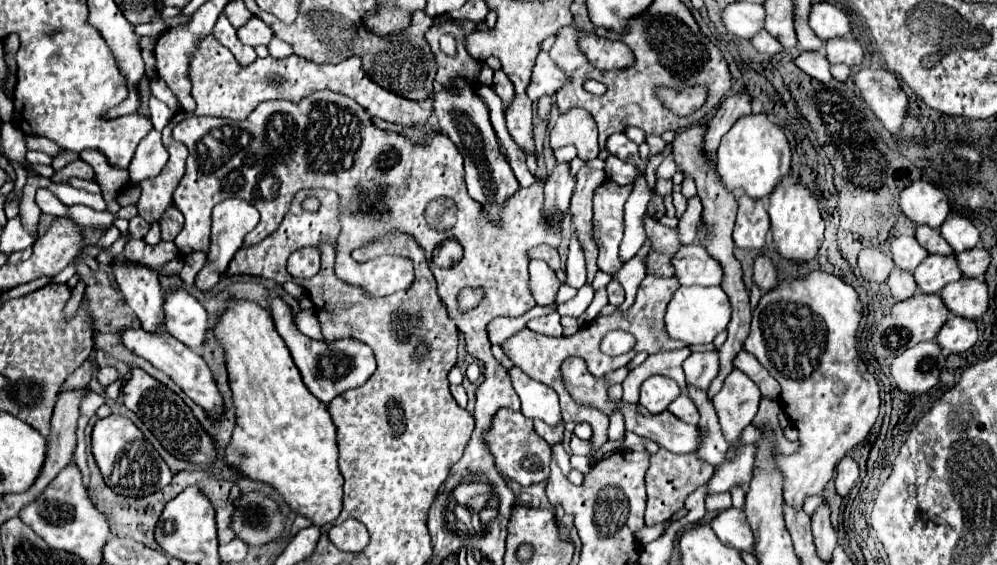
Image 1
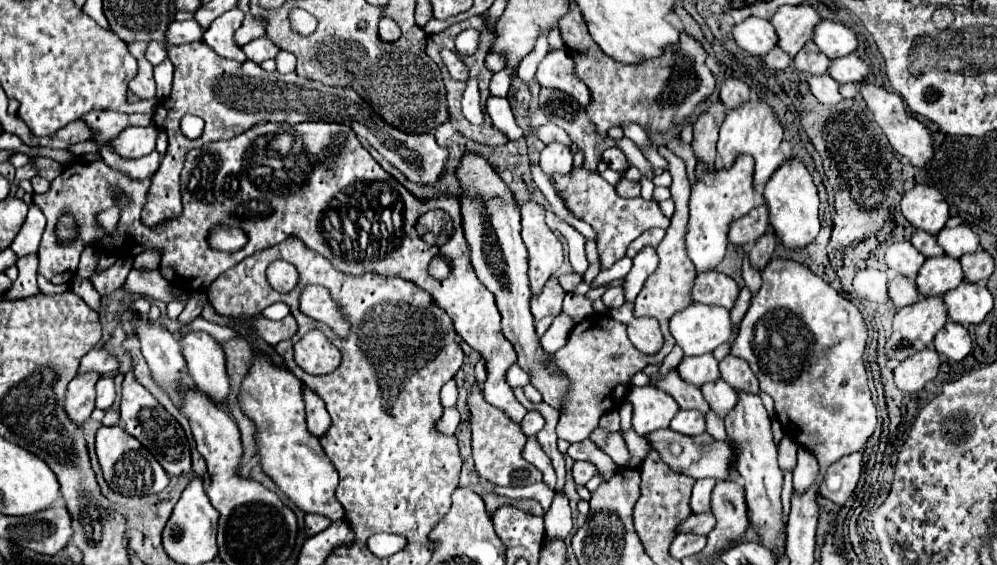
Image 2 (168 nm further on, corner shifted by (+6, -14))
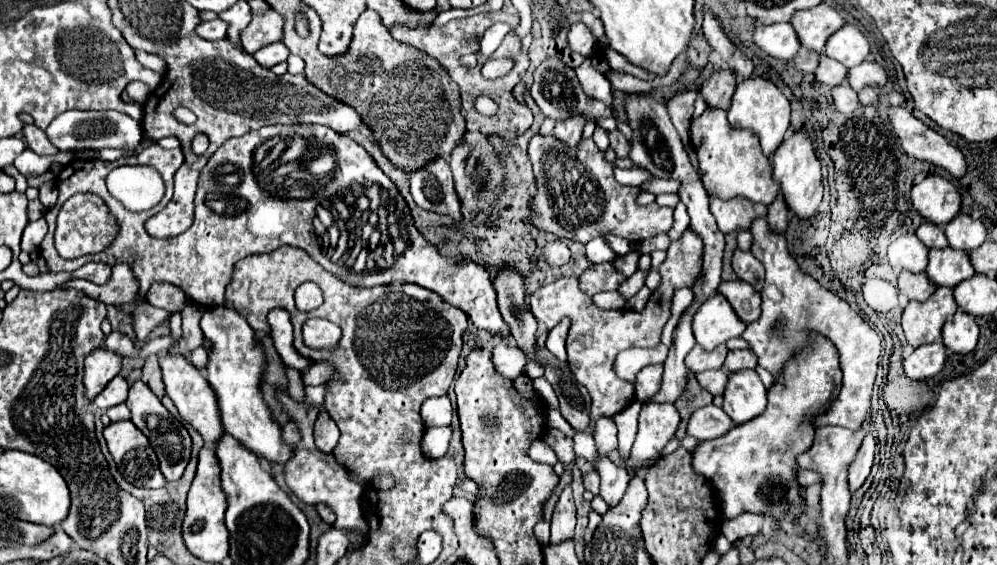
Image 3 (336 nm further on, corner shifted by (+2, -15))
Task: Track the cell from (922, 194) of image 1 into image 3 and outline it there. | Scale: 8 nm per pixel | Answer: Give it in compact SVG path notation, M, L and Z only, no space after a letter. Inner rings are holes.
M936 174L926 176L922 182L912 186L912 204L918 208L922 218L944 226L960 212L962 196L956 186Z

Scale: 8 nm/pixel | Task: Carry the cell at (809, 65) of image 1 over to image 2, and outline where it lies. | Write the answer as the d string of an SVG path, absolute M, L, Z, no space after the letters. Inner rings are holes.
M824 73L824 75L808 75L806 81L810 85L812 95L820 103L824 103L824 105L836 105L842 99L842 95L838 93L840 83L836 83L828 73Z

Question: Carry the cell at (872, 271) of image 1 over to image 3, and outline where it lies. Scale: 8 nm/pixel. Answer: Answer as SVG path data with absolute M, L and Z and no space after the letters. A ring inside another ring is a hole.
M868 280L862 288L862 296L866 304L878 314L898 306L898 290L884 280Z

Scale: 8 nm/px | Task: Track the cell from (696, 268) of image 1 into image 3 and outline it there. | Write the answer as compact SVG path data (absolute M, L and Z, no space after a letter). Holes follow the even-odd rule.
M742 280L724 282L720 286L720 292L728 298L730 306L738 314L738 318L746 324L758 320L760 316L760 292L756 292L750 284Z

